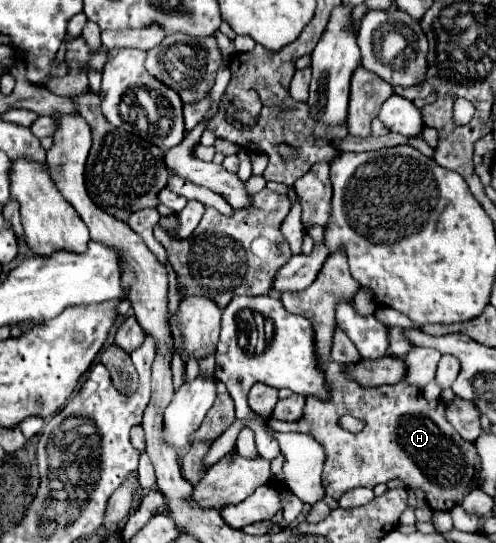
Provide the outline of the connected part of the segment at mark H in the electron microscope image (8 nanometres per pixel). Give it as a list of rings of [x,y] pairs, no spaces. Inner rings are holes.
[[[330,362],[325,370],[326,387],[330,389],[330,400],[321,400],[314,396],[306,398],[306,412],[302,420],[296,422],[282,422],[270,418],[270,426],[278,432],[306,432],[312,434],[320,444],[326,448],[326,464],[322,474],[322,484],[326,488],[326,496],[338,500],[344,492],[366,486],[374,488],[376,484],[387,483],[388,480],[402,480],[410,488],[418,488],[426,494],[428,504],[432,510],[452,510],[462,502],[462,498],[478,486],[480,480],[480,456],[474,444],[462,440],[452,424],[444,416],[444,404],[426,402],[420,388],[410,386],[406,382],[378,386],[378,388],[362,388],[350,376],[344,376],[342,366]],[[344,414],[354,414],[356,418],[364,420],[366,426],[362,432],[350,434],[342,432],[338,426],[338,418]]]

